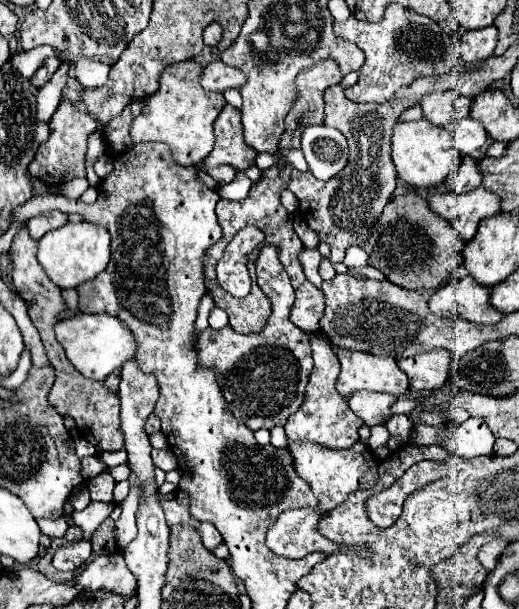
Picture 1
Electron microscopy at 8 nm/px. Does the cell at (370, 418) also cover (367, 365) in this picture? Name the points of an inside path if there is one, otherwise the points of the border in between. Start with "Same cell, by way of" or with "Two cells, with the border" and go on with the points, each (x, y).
Two cells, with the border (348, 399), (354, 393), (357, 393), (359, 390), (368, 390), (378, 393), (392, 394), (393, 396), (396, 396), (398, 398)

